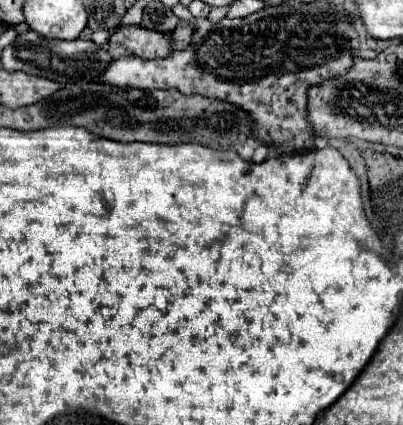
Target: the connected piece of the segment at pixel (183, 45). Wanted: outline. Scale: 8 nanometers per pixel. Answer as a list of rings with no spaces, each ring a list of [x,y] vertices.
[[[179,21],[179,27],[169,33],[169,37],[173,39],[173,47],[175,49],[187,49],[187,45],[191,43],[191,35],[195,33],[195,25],[193,23],[185,23],[185,21]]]

